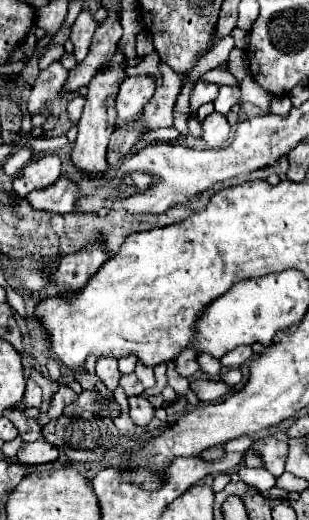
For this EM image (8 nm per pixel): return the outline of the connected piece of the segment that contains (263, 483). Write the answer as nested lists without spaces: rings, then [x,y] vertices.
[[[243,466],[243,468],[239,468],[237,474],[241,476],[243,482],[257,486],[261,492],[267,492],[275,486],[275,476],[271,472],[267,472],[265,468],[245,468]]]

